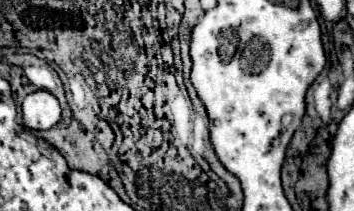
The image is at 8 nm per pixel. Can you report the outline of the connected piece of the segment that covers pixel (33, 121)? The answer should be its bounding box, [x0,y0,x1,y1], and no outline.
[23,90,61,130]

